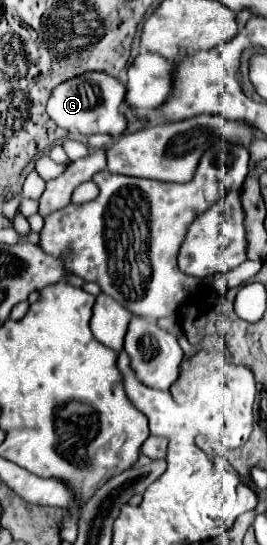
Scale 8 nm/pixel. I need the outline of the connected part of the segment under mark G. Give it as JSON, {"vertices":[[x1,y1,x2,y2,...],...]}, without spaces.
{"vertices":[[87,71,79,77,67,79,65,83,57,85,51,91,51,97,47,101,47,115,59,127,63,127,71,133,121,135,127,125,125,117,121,117,121,113,119,113,123,99,125,99,125,87,121,85,119,79,115,79,103,71]]}

